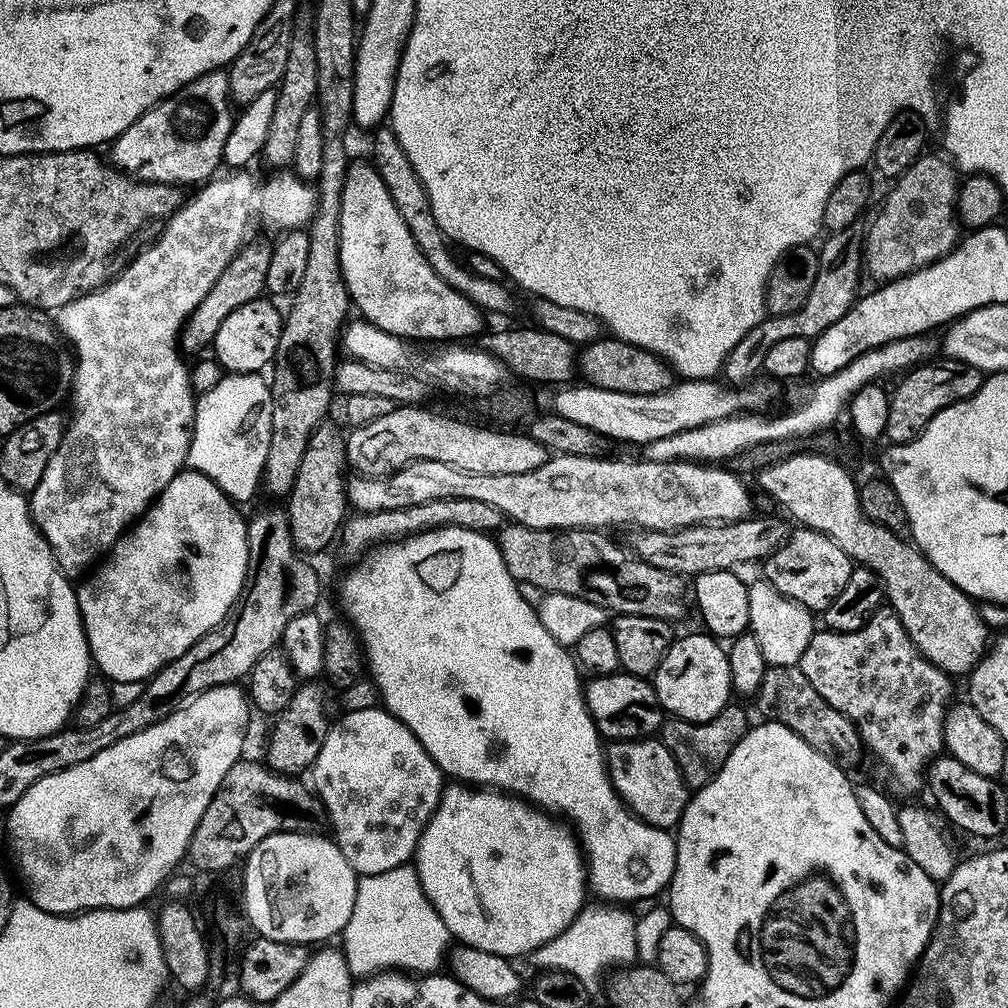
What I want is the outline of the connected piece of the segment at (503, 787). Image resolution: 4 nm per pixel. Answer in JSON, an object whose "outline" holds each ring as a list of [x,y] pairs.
{"outline":[[[431,528],[429,532],[417,532],[414,536],[397,538],[373,547],[367,553],[368,560],[361,559],[352,572],[344,576],[340,584],[340,600],[344,603],[343,615],[347,623],[356,629],[360,643],[364,646],[364,659],[370,679],[380,692],[380,704],[385,712],[398,718],[422,742],[426,754],[440,768],[445,777],[469,786],[479,786],[484,790],[499,790],[527,800],[529,804],[539,806],[549,814],[555,814],[570,822],[578,837],[586,857],[586,871],[591,891],[597,892],[604,902],[635,902],[648,897],[656,898],[667,889],[672,881],[676,865],[676,841],[671,831],[650,826],[639,820],[631,810],[620,801],[620,796],[611,784],[604,782],[608,778],[608,768],[604,765],[604,749],[600,731],[588,713],[584,701],[581,669],[573,653],[565,645],[550,638],[546,626],[542,626],[539,611],[518,594],[518,583],[510,576],[500,553],[500,545],[491,535],[474,528]]]}

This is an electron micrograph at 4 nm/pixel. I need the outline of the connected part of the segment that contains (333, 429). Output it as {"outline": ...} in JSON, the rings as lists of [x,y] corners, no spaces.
{"outline":[[[331,420],[321,421],[298,466],[294,486],[286,498],[285,512],[291,530],[291,540],[302,554],[314,556],[337,539],[348,512],[347,503],[347,441],[344,432]]]}

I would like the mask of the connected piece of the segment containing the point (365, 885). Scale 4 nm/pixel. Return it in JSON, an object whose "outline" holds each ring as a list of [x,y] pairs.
{"outline":[[[411,863],[398,866],[394,870],[382,870],[382,874],[360,876],[356,882],[354,910],[350,914],[350,922],[346,922],[342,933],[342,951],[348,969],[353,977],[367,978],[385,970],[399,970],[405,974],[432,974],[436,968],[445,963],[450,937],[446,930],[446,922],[434,910],[430,898],[422,890],[422,882],[418,878],[415,867]]]}

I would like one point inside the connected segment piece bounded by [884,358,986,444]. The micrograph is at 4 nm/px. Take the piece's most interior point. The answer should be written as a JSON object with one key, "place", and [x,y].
{"place":[924,391]}

